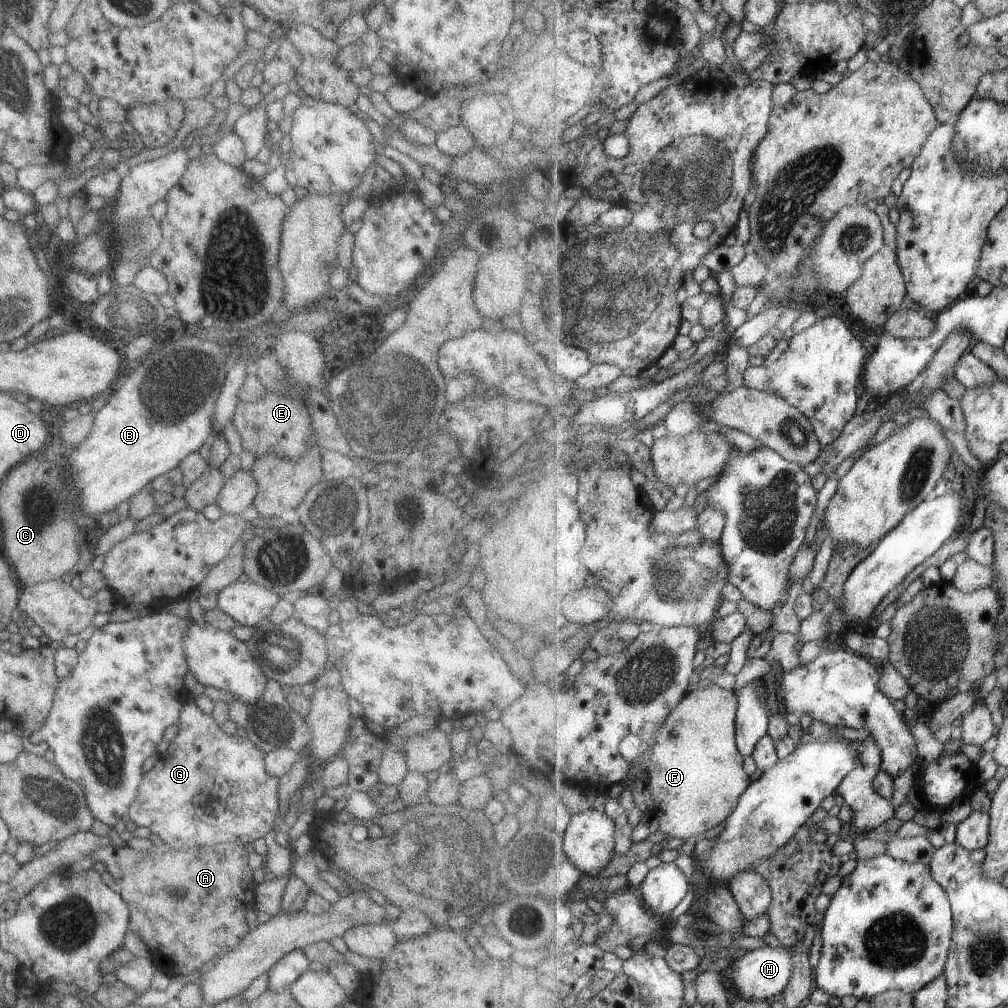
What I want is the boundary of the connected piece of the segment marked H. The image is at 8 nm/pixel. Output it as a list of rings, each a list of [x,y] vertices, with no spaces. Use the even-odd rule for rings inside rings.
[[[763,946],[753,951],[749,951],[741,958],[731,963],[726,969],[727,988],[736,991],[745,1000],[767,1000],[777,994],[782,994],[793,976],[793,950],[787,946],[773,948]]]

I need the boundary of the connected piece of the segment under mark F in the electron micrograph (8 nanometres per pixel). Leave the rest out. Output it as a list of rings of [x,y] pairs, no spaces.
[[[716,685],[691,690],[685,699],[672,712],[661,728],[660,742],[657,753],[646,766],[648,789],[654,800],[654,813],[659,822],[660,830],[674,838],[687,840],[698,838],[699,834],[713,830],[723,824],[733,814],[740,803],[741,796],[748,791],[752,781],[744,768],[744,754],[736,744],[736,715],[739,709],[735,691],[723,690]]]

